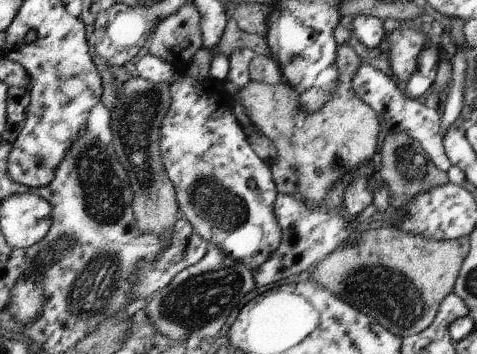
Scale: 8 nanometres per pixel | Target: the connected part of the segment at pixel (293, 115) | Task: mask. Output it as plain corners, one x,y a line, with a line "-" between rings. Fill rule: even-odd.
348,43
340,45
338,50
339,87
335,95
313,113
302,108
298,93
286,82
271,85
250,80
235,92
235,99
240,100
251,123
255,124
257,130
267,136
276,147
276,160
270,163
270,167
279,193
302,196
308,206
320,207
324,204
323,200
335,182
339,181
345,173
360,166
362,162
368,162
378,151
378,132
382,122
372,107
362,102
352,88
353,78
361,62
361,58
352,46

